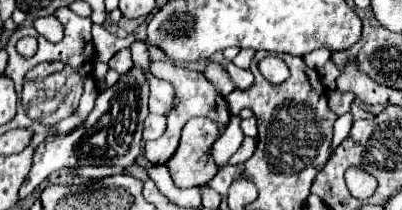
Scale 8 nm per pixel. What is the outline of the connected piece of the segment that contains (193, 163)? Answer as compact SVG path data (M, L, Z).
M192 118L182 130L176 154L165 164L178 188L208 184L218 172L212 146L220 138L220 128L210 118Z

